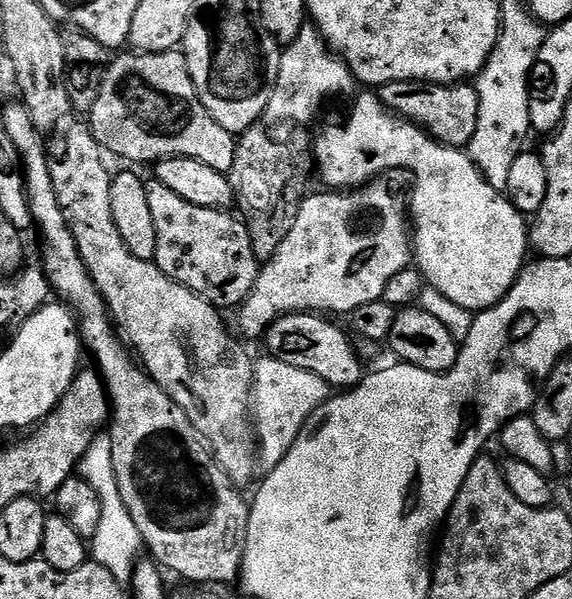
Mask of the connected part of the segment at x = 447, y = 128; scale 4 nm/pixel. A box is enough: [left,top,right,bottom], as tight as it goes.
[377,80,479,149]

